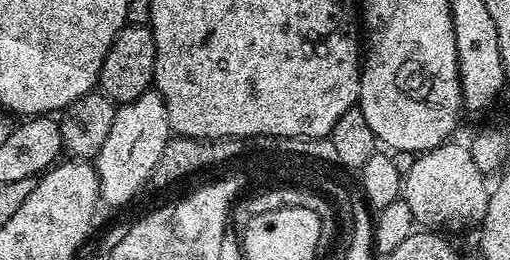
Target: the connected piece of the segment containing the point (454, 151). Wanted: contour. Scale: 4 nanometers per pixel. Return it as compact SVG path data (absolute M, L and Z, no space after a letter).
M447 141L417 156L413 167L405 173L401 184L401 198L409 204L419 226L426 229L460 227L479 224L489 206L489 185L485 174L472 159L467 144Z

